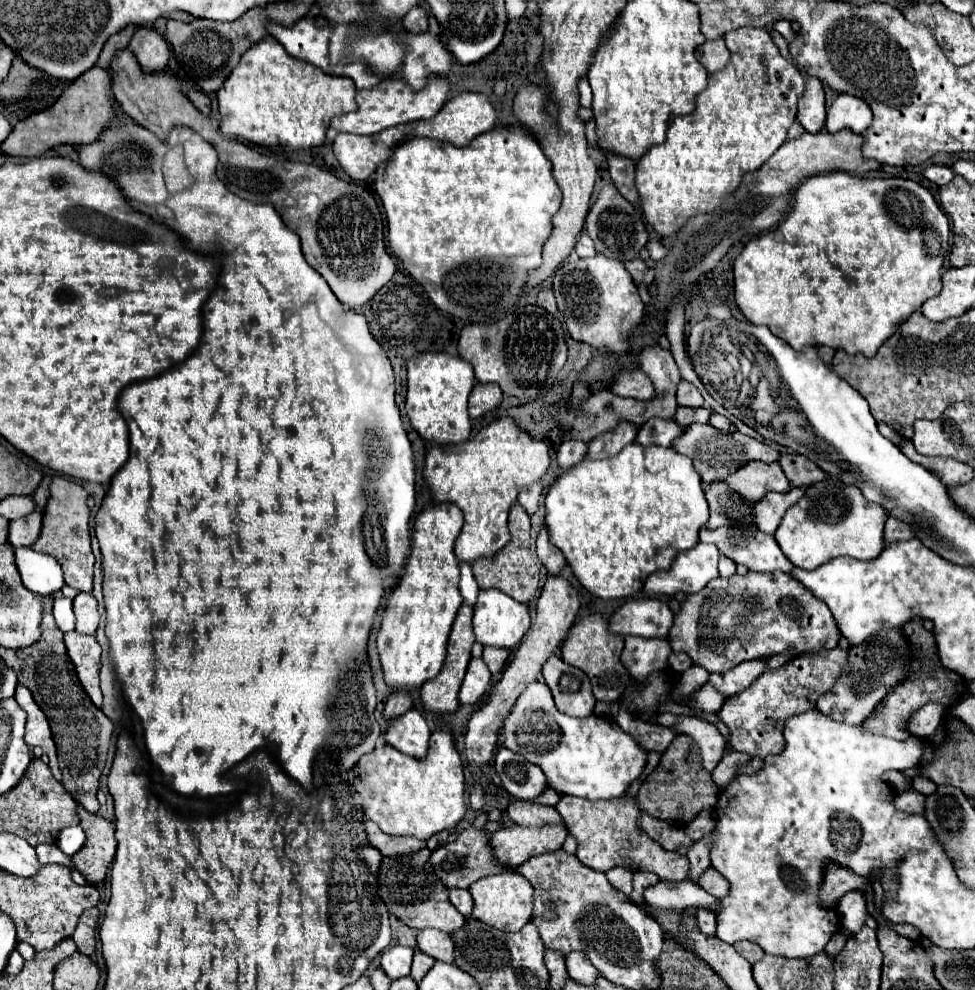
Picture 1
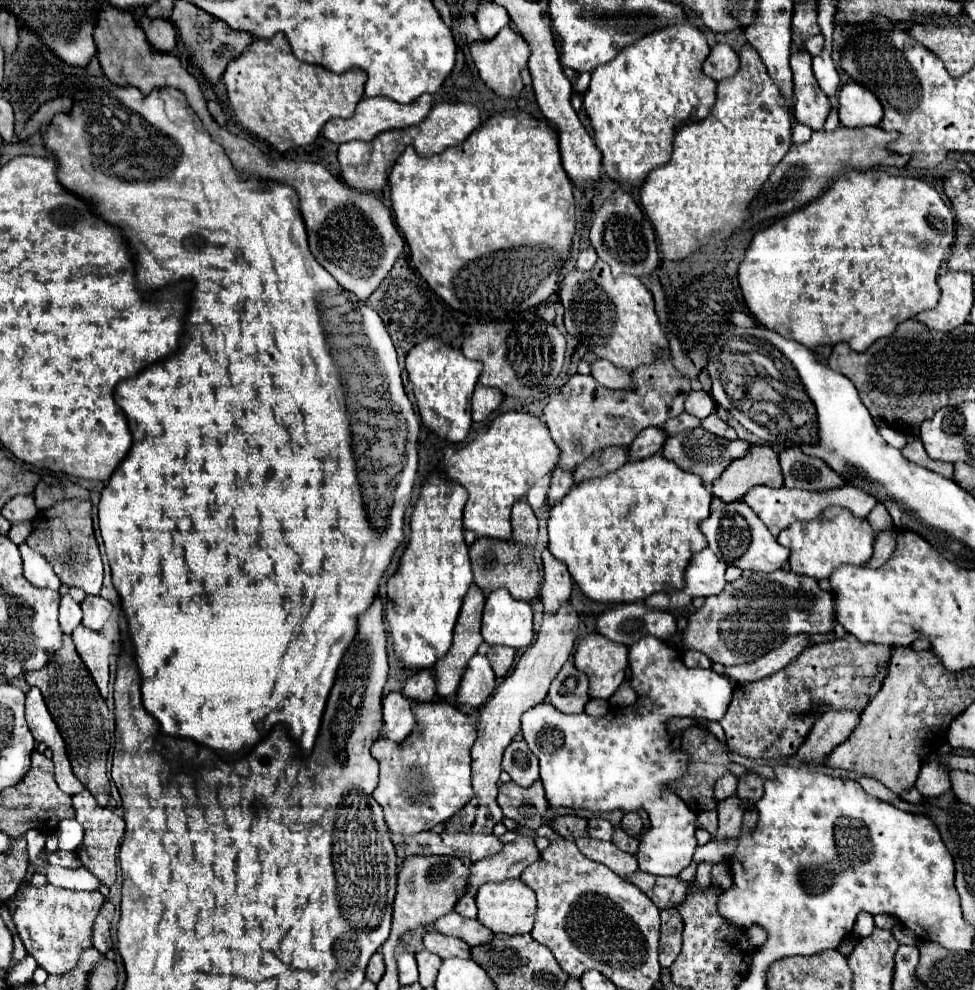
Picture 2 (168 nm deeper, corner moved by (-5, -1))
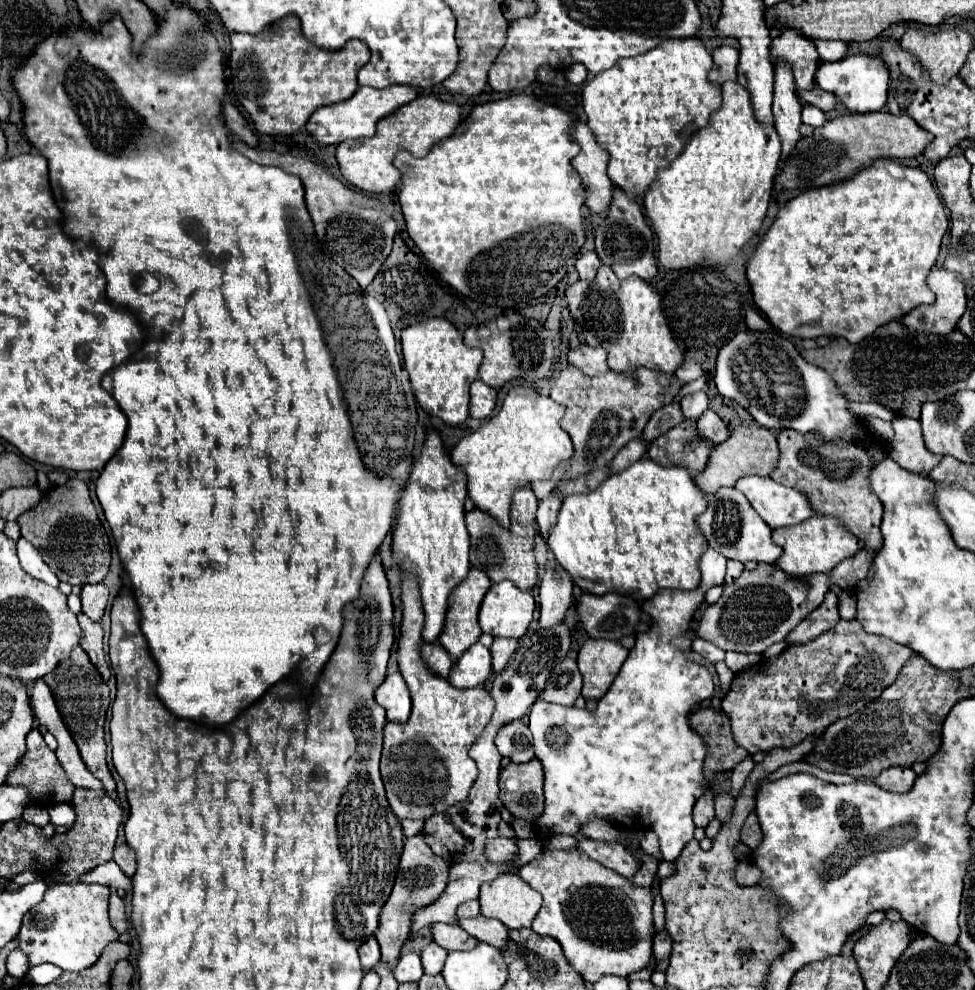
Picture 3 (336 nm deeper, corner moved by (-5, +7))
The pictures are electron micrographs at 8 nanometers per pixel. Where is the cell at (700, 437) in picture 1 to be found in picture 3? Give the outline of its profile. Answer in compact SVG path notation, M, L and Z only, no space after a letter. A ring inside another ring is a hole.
M682 420L648 446L648 456L660 466L682 466L694 476L706 466L712 448L712 444L698 438L694 420Z

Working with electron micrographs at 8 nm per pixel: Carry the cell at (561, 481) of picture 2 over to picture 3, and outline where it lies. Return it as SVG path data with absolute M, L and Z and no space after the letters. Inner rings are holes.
M552 492L552 494L550 494L550 496L546 496L544 500L540 500L536 522L538 522L540 534L542 534L542 538L544 538L544 540L548 538L550 528L556 524L556 516L558 516L560 504L562 504L562 496L558 496L556 492Z

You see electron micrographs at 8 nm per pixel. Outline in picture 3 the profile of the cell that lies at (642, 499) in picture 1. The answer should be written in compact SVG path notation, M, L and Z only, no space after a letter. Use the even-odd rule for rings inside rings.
M638 460L636 464L632 464L630 468L626 468L624 472L608 476L594 492L574 494L574 496L564 498L560 514L558 514L558 522L552 528L550 538L548 538L548 548L554 552L558 564L572 576L574 584L578 584L582 590L586 590L590 594L608 594L608 592L614 592L614 594L620 594L620 596L630 596L634 600L648 600L658 590L664 590L664 588L694 590L700 584L700 566L698 566L698 562L700 562L700 556L708 548L706 538L702 536L702 532L696 526L696 516L702 514L706 508L708 508L708 502L704 500L702 490L694 484L694 480L692 480L690 472L686 472L686 468L680 468L680 466L668 466L668 468L664 468L664 466L656 464L654 460Z

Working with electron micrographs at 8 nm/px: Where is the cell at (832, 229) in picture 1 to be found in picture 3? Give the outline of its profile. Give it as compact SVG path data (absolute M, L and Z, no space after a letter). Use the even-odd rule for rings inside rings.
M878 160L872 166L864 168L862 172L858 172L856 176L842 180L838 184L830 184L826 188L812 188L806 192L800 192L798 196L794 196L790 202L786 202L780 210L778 216L772 224L772 228L766 232L764 240L760 242L760 246L756 248L754 256L748 262L748 270L746 276L750 280L752 286L752 294L754 294L754 302L756 306L762 310L762 314L784 334L788 336L798 336L798 338L818 338L818 336L842 336L850 342L858 342L866 336L870 336L878 326L884 326L892 320L902 318L904 314L908 314L910 310L914 310L916 306L922 304L932 304L934 302L934 292L928 288L926 284L926 276L932 270L936 256L940 252L940 244L942 238L948 230L948 218L944 214L944 206L932 186L932 182L928 180L928 176L918 170L918 168L910 168L910 166L900 166L892 160Z

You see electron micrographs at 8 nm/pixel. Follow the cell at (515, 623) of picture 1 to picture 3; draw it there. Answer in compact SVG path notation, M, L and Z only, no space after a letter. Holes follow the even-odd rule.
M510 580L492 584L480 606L480 628L502 638L522 638L532 622L534 598L528 590L516 588Z

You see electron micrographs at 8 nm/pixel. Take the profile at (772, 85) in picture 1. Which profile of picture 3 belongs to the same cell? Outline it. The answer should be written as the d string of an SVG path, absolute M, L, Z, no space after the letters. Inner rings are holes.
M738 82L722 84L722 106L710 118L710 126L698 130L684 146L684 152L666 170L658 172L656 184L644 198L644 214L658 236L658 262L668 270L728 264L762 226L778 174L778 160L778 134L772 126L756 122L746 88Z

